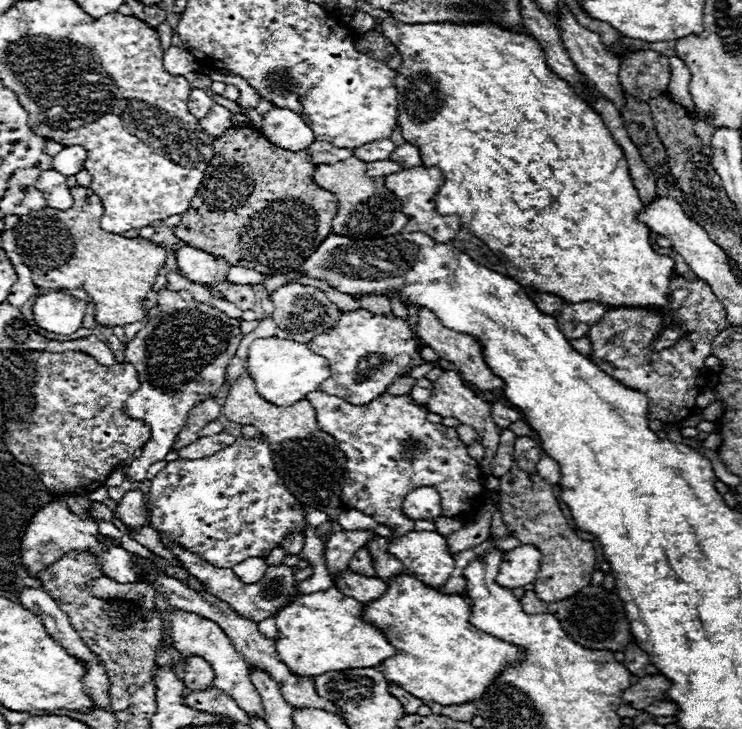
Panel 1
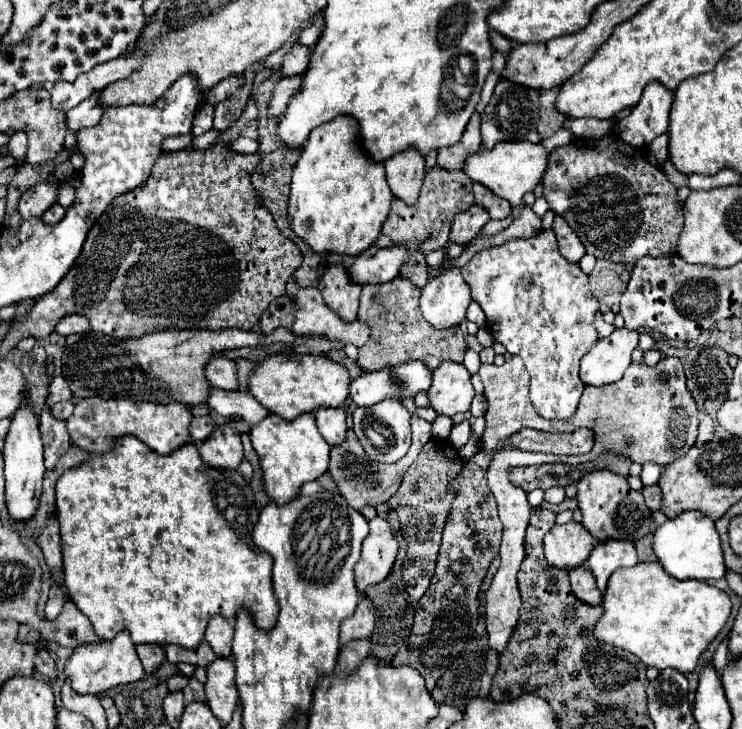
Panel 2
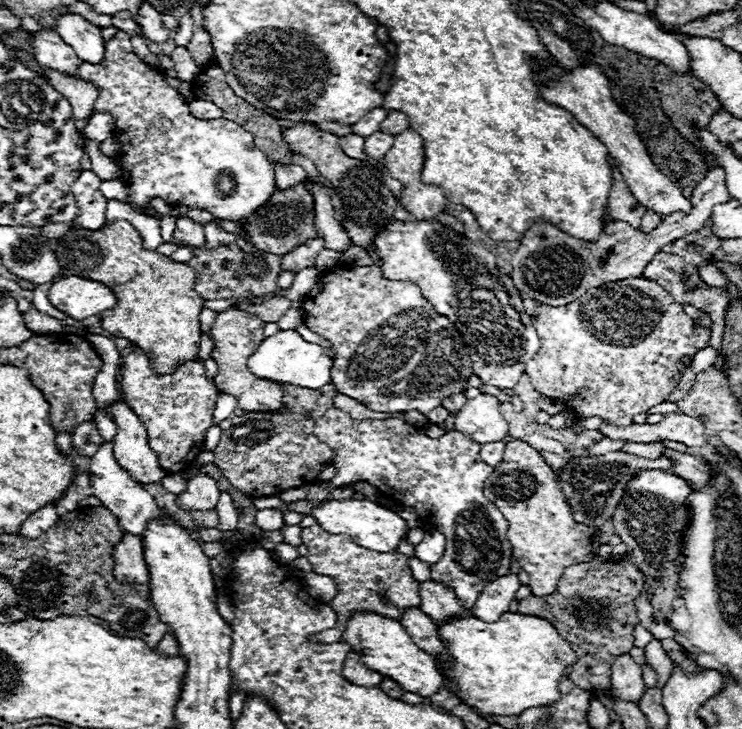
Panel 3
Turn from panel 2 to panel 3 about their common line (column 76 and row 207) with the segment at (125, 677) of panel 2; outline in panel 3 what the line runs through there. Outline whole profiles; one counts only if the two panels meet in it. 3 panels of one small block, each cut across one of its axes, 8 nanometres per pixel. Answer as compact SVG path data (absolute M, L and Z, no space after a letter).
M586 64L586 66L578 68L574 74L560 70L560 82L554 88L542 86L540 94L546 102L568 110L580 124L584 124L584 128L588 128L606 146L610 156L620 166L620 174L624 176L624 182L628 184L630 192L642 206L646 206L648 210L652 210L656 214L674 214L674 212L690 214L692 212L690 200L684 198L682 190L676 184L672 184L672 180L668 176L664 176L658 170L658 166L652 162L650 154L646 152L646 148L634 128L634 120L630 120L630 116L626 116L614 104L612 92L608 88L608 80L606 80L606 76L600 74L598 66Z

